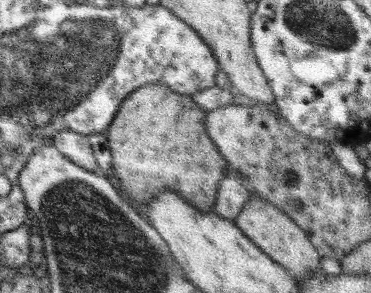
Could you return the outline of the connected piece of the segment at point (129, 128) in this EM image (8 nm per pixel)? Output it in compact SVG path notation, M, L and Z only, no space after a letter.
M149 84L131 92L121 102L115 118L105 131L113 159L113 175L119 179L119 189L139 205L151 203L157 193L171 191L195 210L203 214L212 212L219 184L226 178L227 161L205 131L205 116L207 112L199 109L190 95L175 93L167 89L167 85Z

